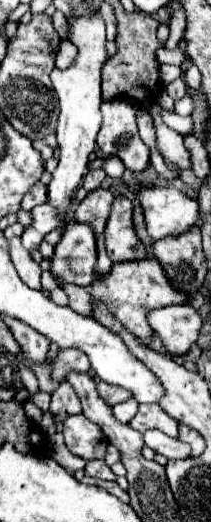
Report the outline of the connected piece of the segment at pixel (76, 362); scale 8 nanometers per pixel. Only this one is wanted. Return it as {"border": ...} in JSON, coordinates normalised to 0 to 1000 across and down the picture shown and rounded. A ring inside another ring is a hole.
{"border":[[[284,669],[265,684],[237,688],[237,699],[246,699],[246,730],[265,734],[313,730],[313,718],[332,711],[398,715],[427,707],[417,684],[398,684],[398,676],[379,676],[370,669]]]}

